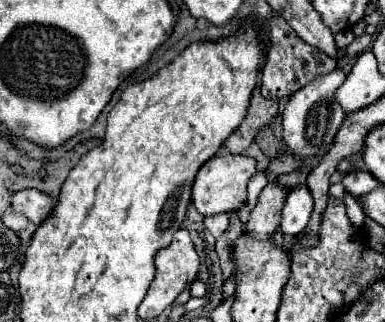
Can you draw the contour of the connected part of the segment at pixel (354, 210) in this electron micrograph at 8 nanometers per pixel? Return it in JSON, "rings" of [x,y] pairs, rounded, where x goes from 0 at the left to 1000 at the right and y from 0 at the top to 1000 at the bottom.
{"rings":[[[896,602],[896,621],[891,621],[891,634],[896,634],[896,646],[901,646],[901,671],[906,671],[912,696],[922,689],[922,708],[932,708],[932,720],[938,720],[938,702],[943,702],[943,683],[948,683],[948,671],[943,671],[943,658],[938,658],[932,634],[917,621],[917,609],[912,609],[912,602]]]}

